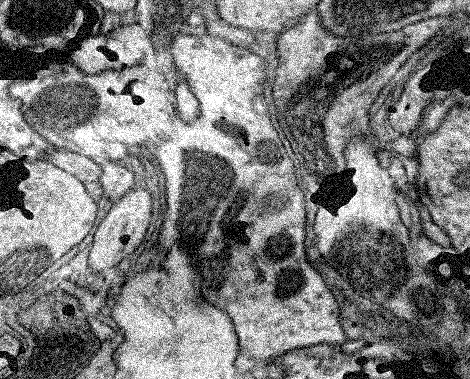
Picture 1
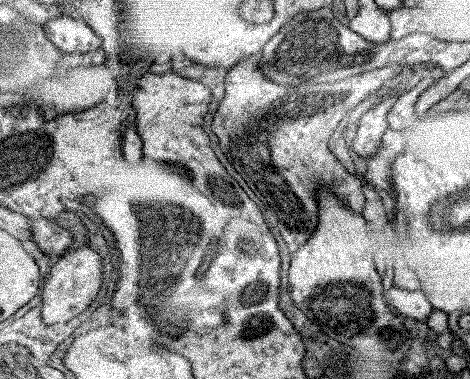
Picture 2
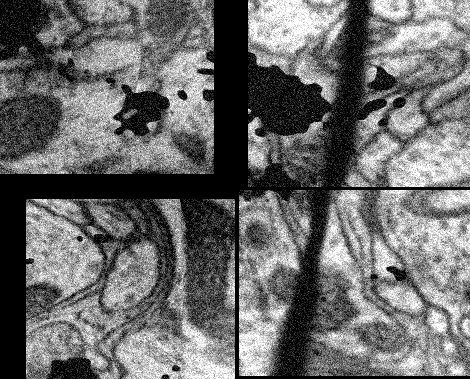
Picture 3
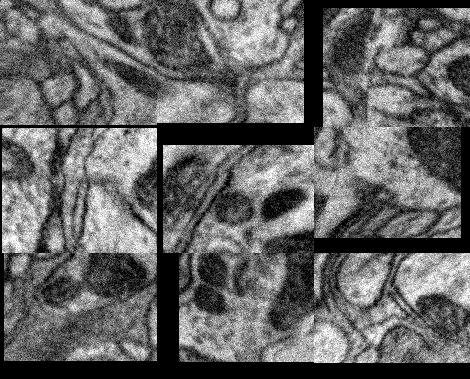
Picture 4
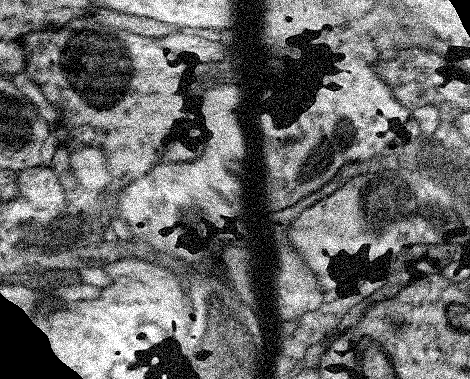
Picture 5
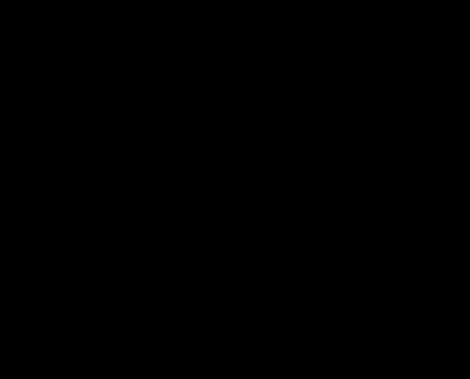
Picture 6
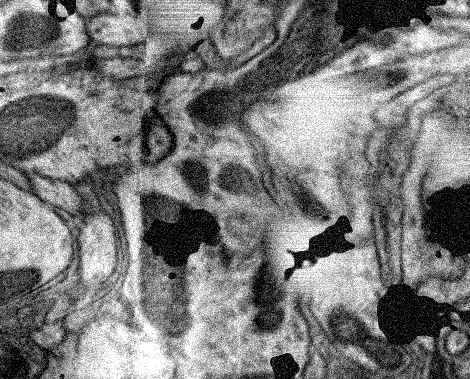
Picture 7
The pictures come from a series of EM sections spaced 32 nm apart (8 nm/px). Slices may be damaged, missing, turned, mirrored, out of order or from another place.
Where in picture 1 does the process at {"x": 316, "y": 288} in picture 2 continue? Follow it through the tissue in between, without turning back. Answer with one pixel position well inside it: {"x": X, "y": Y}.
{"x": 360, "y": 234}

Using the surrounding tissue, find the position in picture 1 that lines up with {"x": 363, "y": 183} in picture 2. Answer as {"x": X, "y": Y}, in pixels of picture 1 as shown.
{"x": 392, "y": 152}

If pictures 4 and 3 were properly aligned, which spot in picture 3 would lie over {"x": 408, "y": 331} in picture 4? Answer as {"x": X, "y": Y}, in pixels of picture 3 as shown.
{"x": 56, "y": 325}

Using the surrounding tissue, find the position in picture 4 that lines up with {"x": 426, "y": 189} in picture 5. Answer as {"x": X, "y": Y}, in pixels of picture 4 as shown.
{"x": 88, "y": 302}

